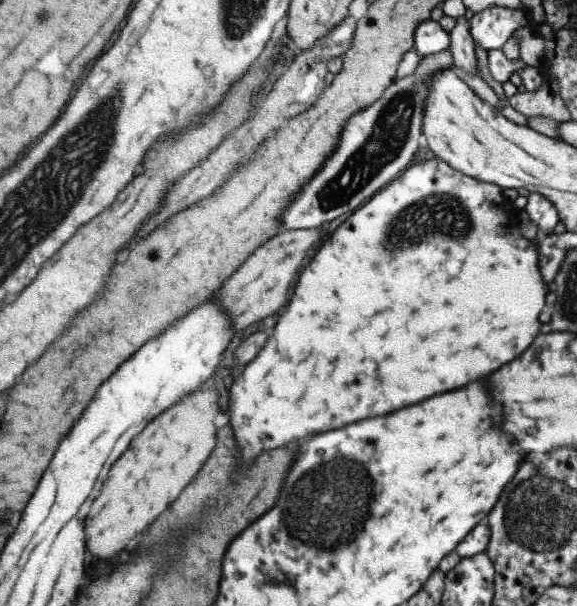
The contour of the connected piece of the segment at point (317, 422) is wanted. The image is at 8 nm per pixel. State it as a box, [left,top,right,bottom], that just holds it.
[229,158,547,464]

